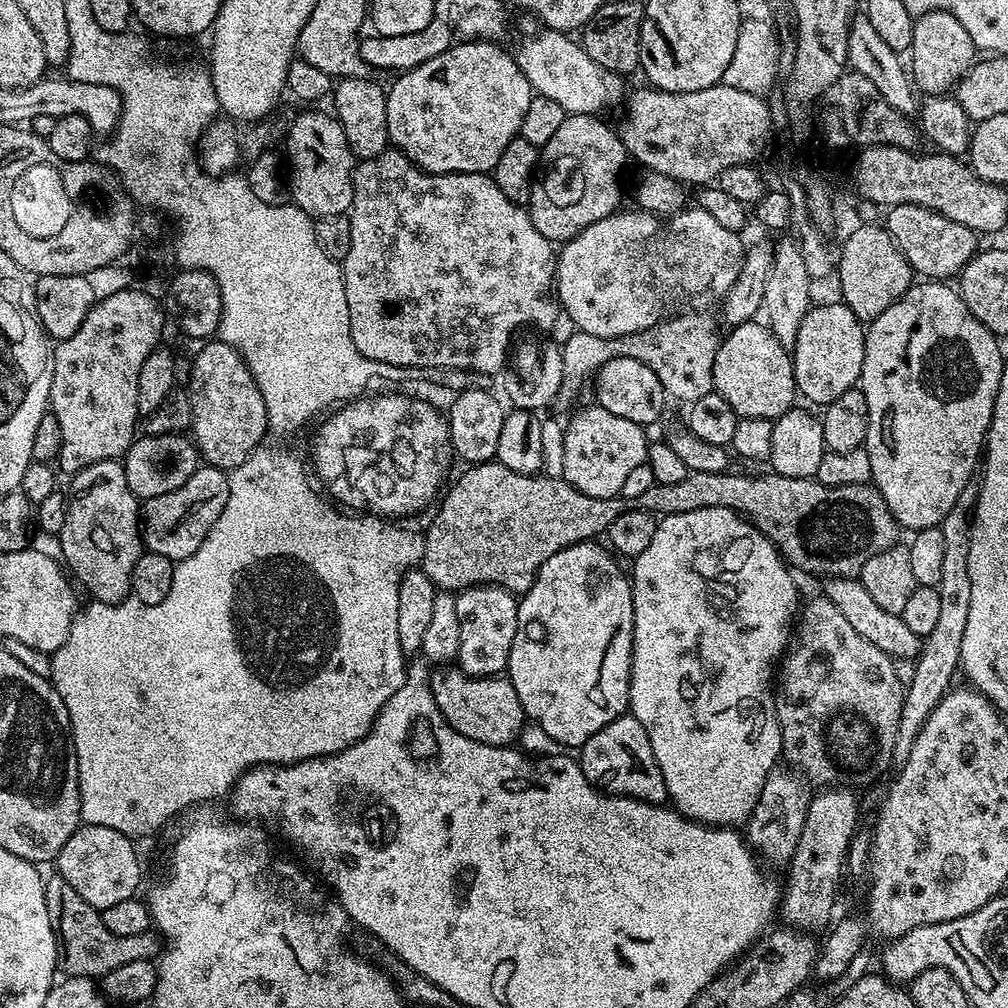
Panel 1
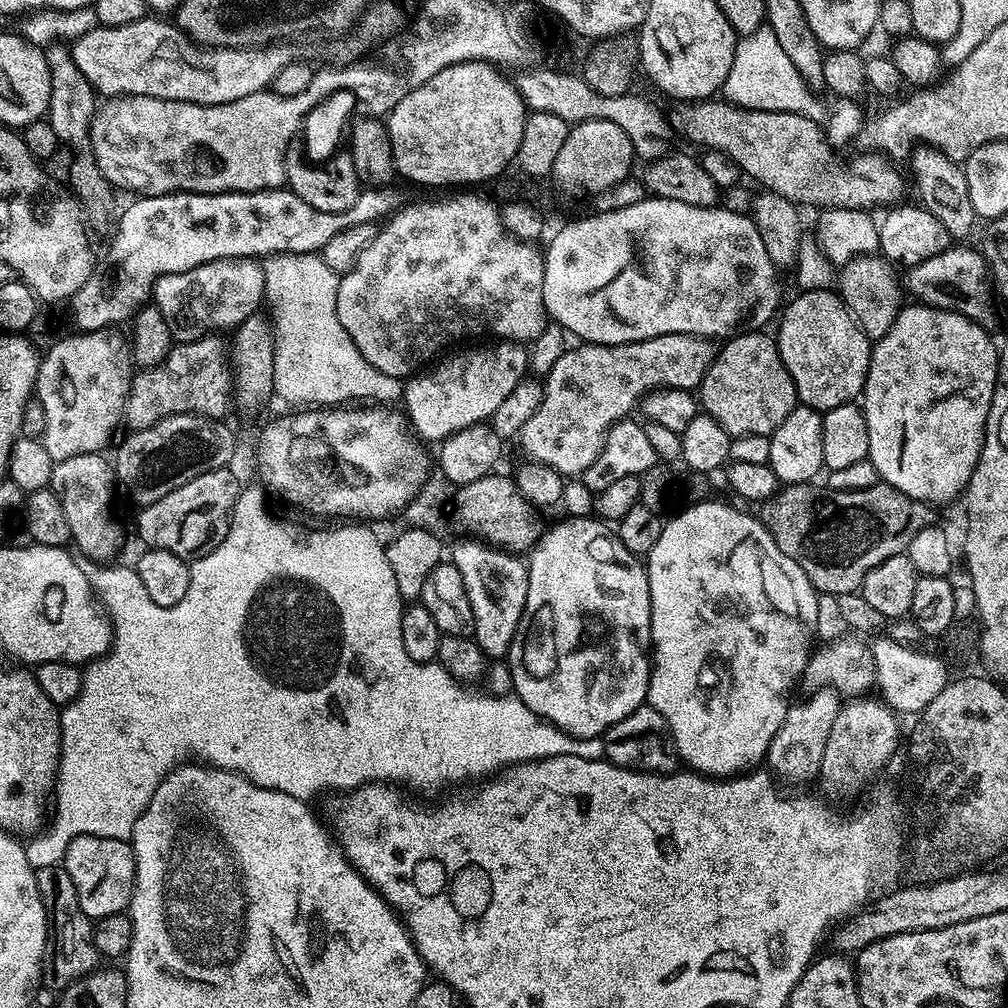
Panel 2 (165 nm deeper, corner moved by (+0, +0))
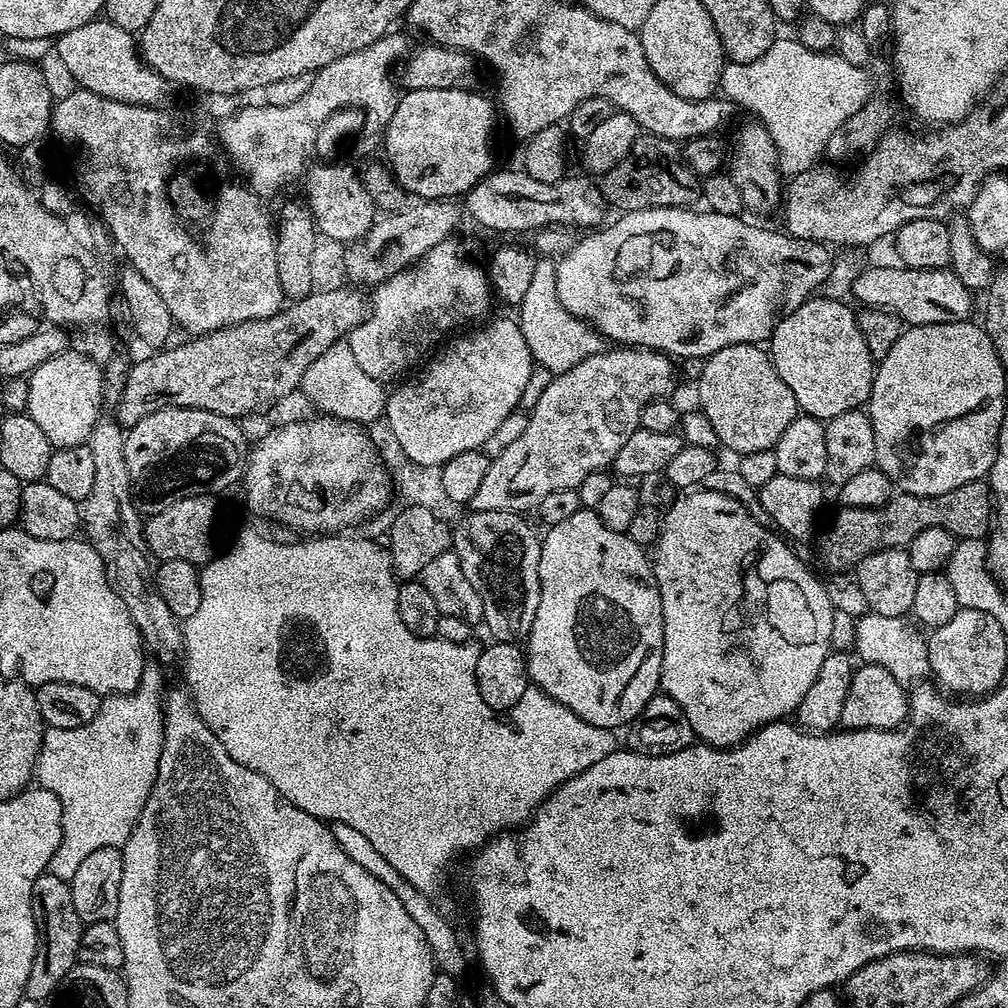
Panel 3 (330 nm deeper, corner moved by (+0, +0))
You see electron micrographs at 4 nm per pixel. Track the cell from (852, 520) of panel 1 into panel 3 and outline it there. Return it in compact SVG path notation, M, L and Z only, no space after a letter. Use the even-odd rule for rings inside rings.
M984 480L966 482L958 490L946 490L946 494L937 496L896 494L880 508L841 507L839 511L832 525L819 533L820 552L832 568L851 569L870 554L887 548L907 549L908 543L922 530L930 530L930 526L950 530L957 540L984 540L994 523L992 496Z

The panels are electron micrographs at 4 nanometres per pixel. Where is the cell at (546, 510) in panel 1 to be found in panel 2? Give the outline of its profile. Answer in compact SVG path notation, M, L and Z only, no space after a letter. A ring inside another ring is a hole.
M489 474L478 478L478 482L459 485L450 508L451 519L456 519L457 526L469 532L469 537L479 538L488 546L513 554L531 553L546 531L541 509L521 494L511 475L496 475Z

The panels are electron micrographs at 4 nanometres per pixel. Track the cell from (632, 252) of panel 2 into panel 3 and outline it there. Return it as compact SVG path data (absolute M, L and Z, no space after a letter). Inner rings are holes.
M691 207L686 208L651 208L650 210L638 210L637 212L626 212L623 213L612 225L609 223L603 230L592 230L587 234L573 243L571 250L565 252L563 256L556 260L556 285L558 286L558 302L567 310L570 314L577 316L579 320L584 320L591 328L595 328L601 336L604 337L605 341L615 342L620 346L635 346L638 348L650 348L654 352L666 352L673 358L679 358L679 356L700 356L699 358L707 358L712 356L718 350L722 350L726 346L738 346L739 344L758 344L763 345L765 342L771 341L772 332L778 326L778 322L782 322L790 315L798 305L803 304L805 299L811 297L815 288L818 286L823 279L828 276L829 269L824 264L824 252L823 247L813 240L800 240L798 237L787 234L785 231L779 230L779 232L767 232L764 228L759 228L756 224L747 224L744 218L740 216L727 216L726 214L718 214L711 210L703 210L704 212L692 212Z

